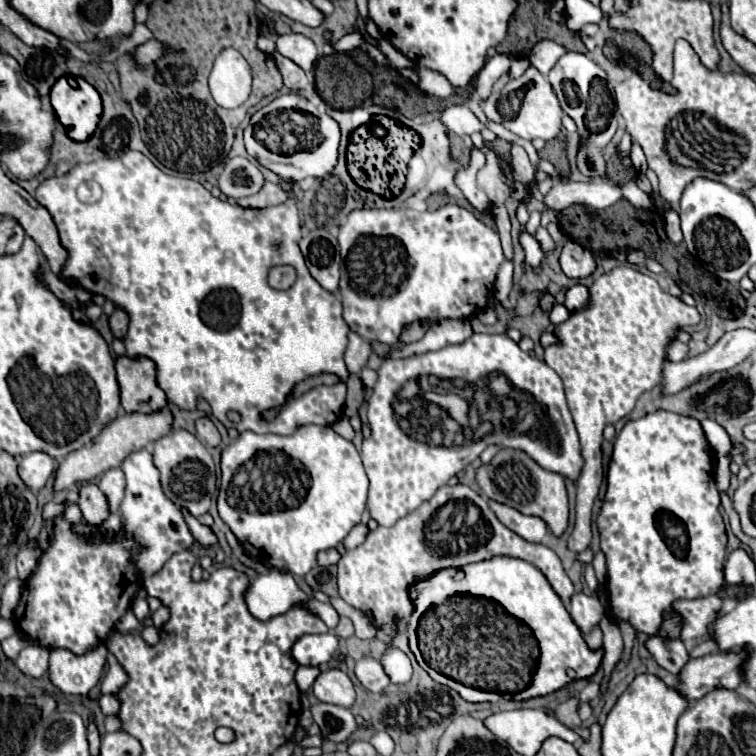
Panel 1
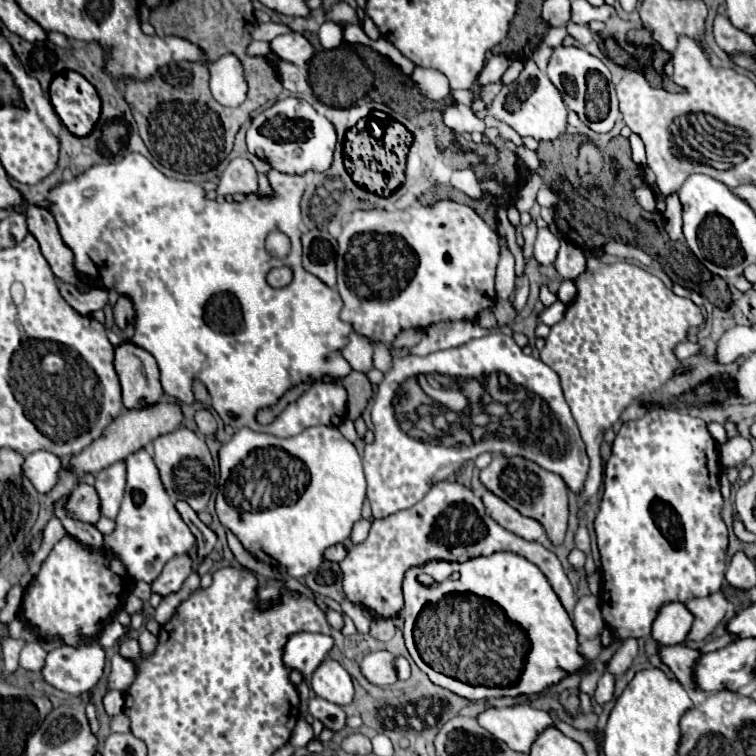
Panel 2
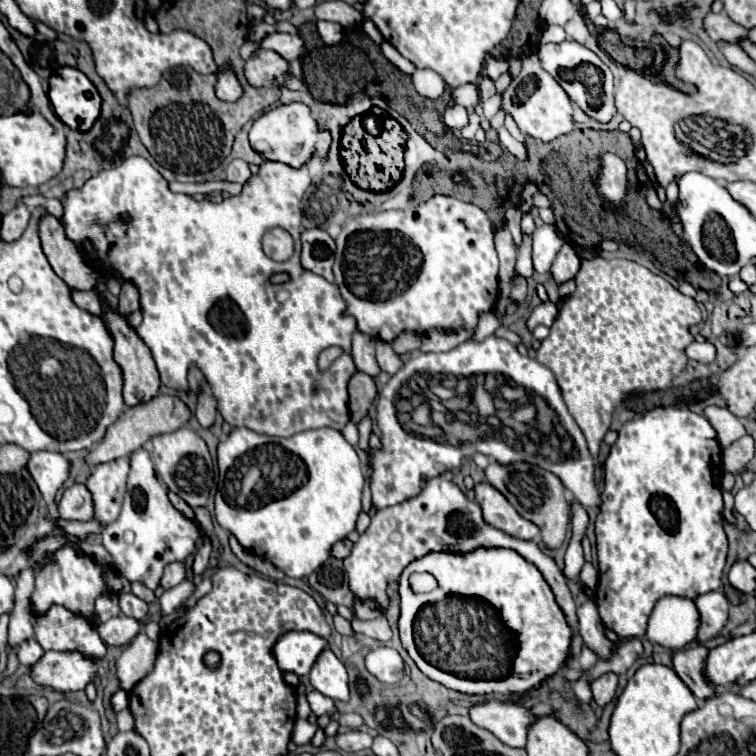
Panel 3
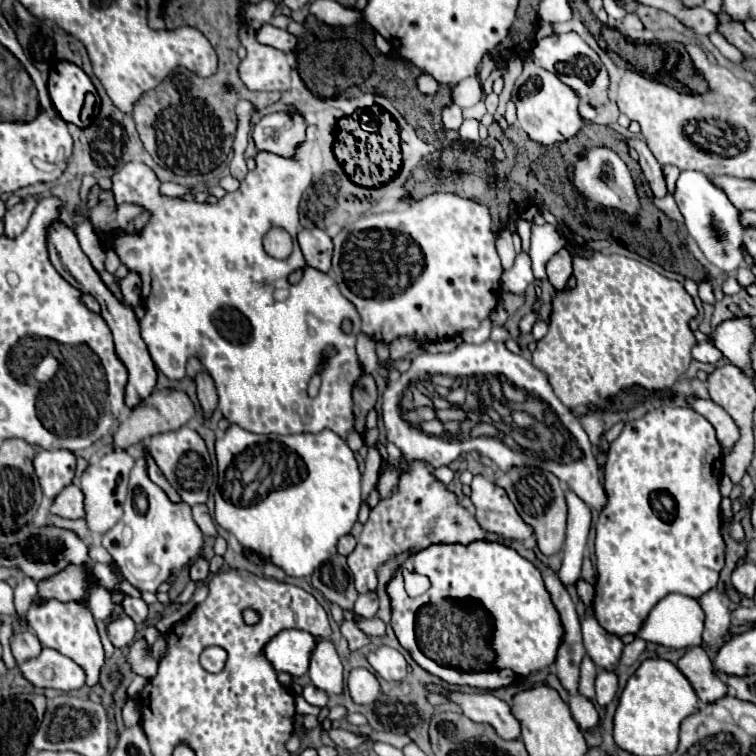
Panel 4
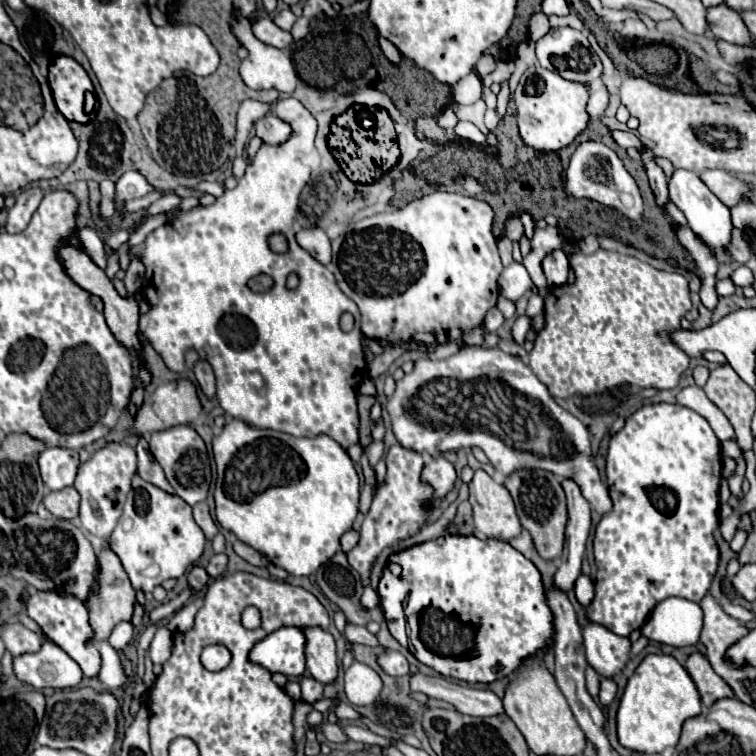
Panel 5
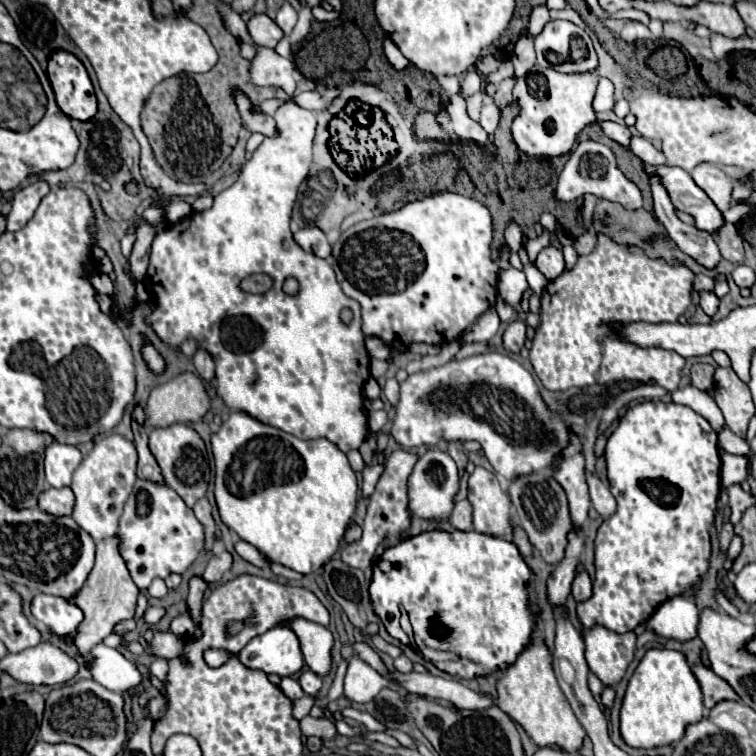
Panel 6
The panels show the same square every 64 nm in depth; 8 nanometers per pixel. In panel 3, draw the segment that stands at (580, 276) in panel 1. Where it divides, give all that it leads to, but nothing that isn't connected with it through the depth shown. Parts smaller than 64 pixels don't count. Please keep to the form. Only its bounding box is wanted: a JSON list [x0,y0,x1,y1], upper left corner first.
[550,244,580,284]

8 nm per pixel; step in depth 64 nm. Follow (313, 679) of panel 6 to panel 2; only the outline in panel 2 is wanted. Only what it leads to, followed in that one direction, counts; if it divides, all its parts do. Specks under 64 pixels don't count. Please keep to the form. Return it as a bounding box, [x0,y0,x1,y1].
[308,698,346,732]

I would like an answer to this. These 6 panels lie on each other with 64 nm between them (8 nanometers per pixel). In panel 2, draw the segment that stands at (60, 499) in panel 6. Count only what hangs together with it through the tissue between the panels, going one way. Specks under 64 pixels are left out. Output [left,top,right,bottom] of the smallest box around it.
[68,484,100,524]

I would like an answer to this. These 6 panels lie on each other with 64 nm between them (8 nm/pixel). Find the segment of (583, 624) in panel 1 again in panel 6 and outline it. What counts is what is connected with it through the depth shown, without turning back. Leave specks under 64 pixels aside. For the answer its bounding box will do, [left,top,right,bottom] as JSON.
[584,626,636,686]

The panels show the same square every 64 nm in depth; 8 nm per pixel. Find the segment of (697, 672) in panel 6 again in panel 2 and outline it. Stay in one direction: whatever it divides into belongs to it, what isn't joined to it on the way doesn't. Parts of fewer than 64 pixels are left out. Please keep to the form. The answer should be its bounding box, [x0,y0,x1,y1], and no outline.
[658,644,700,688]

